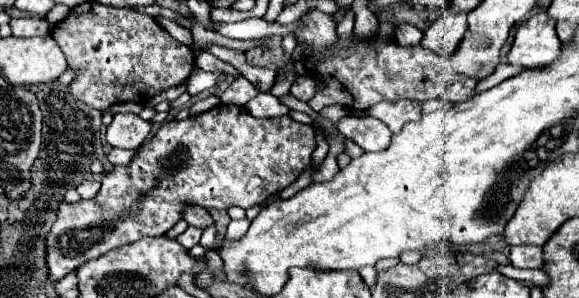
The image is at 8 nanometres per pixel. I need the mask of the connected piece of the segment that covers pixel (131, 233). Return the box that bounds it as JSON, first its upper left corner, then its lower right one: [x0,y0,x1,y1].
[46,104,316,282]

